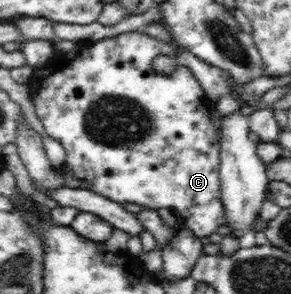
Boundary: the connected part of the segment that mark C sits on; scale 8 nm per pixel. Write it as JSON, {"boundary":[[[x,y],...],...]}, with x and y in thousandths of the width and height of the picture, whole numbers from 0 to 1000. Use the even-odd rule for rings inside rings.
{"boundary":[[[485,102],[450,105],[412,116],[409,122],[316,139],[309,163],[275,156],[251,187],[227,187],[216,177],[182,180],[165,197],[158,221],[117,235],[117,259],[103,269],[103,323],[113,337],[120,381],[144,415],[158,456],[199,476],[223,510],[223,554],[210,565],[223,605],[223,629],[254,643],[296,643],[347,660],[378,680],[426,694],[481,694],[515,711],[584,707],[598,714],[629,772],[649,776],[680,810],[715,810],[722,796],[742,786],[742,776],[777,765],[777,731],[763,701],[753,612],[753,456],[722,405],[718,347],[708,340],[698,296],[680,269],[660,252],[660,238],[632,228],[625,218],[584,248],[543,248],[522,235],[522,204],[536,190],[570,187],[598,190],[605,170],[591,150],[533,129],[533,122],[502,119]]]}

